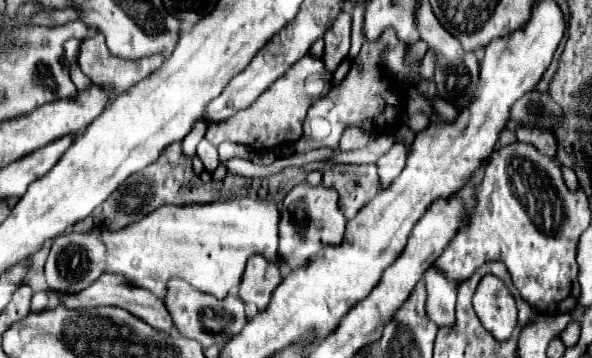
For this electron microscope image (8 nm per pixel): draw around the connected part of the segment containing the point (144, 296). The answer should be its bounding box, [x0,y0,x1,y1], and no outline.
[50,273,174,333]

